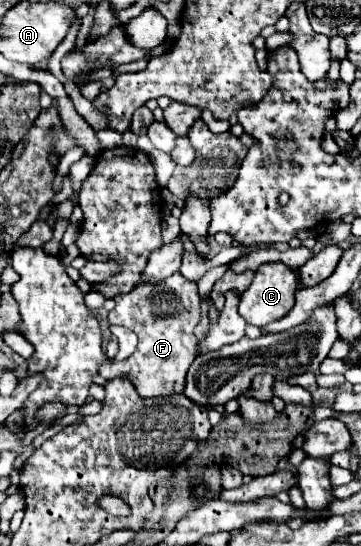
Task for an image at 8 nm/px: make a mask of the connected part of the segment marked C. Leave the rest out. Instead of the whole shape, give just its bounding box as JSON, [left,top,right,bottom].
[238,263,298,327]

